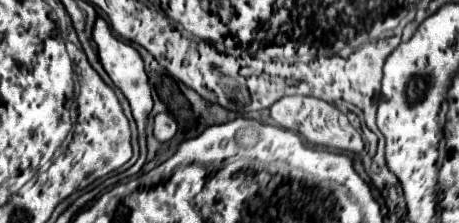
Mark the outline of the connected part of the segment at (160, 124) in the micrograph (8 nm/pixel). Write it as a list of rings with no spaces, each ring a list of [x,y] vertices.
[[[157,114],[155,116],[155,138],[159,142],[167,142],[175,134],[177,134],[177,122],[173,122],[173,118],[167,114]]]

